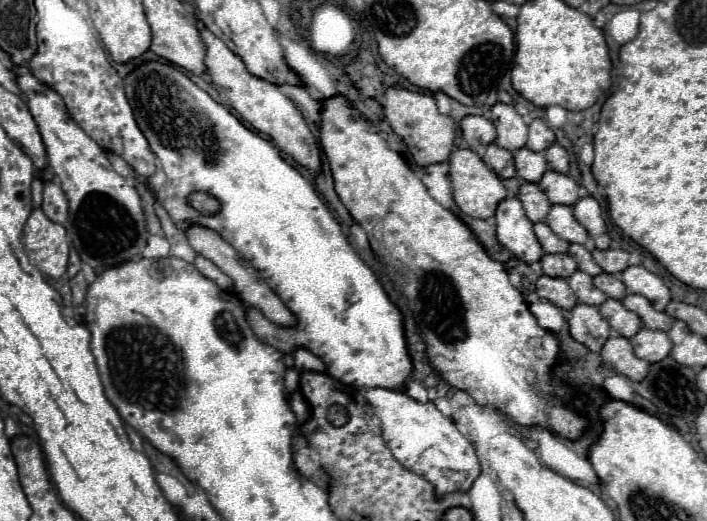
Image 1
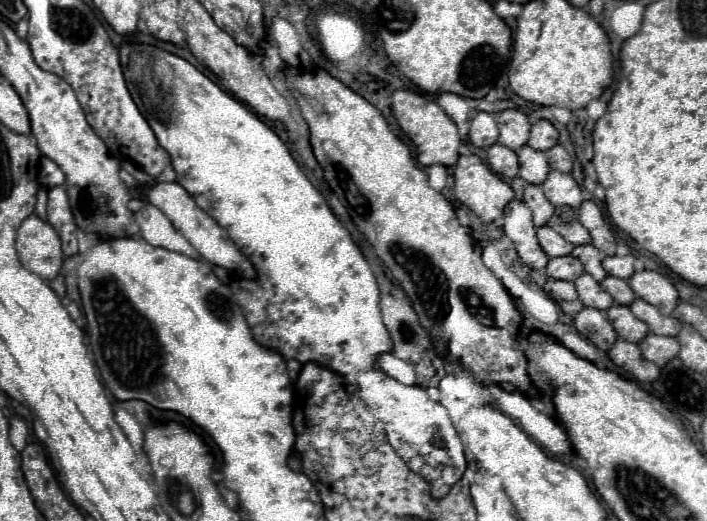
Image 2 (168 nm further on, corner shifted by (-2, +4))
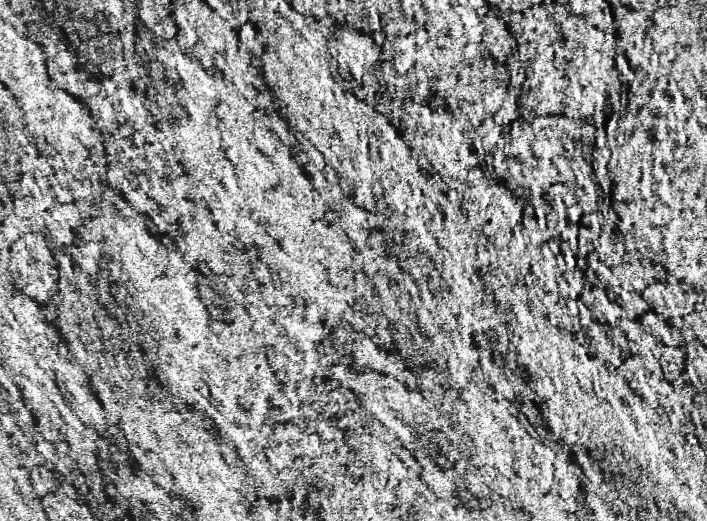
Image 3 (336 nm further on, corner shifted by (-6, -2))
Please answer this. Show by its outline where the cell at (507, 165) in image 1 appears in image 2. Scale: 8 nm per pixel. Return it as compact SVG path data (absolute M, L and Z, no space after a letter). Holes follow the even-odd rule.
M494 144L488 148L488 164L500 176L506 176L506 178L518 176L518 156L514 150L502 144Z

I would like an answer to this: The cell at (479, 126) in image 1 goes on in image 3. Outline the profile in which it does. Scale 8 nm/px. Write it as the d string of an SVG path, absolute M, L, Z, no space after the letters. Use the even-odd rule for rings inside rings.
M494 118L484 120L476 134L474 134L474 146L480 154L494 154L502 148L502 130L500 130L500 122Z

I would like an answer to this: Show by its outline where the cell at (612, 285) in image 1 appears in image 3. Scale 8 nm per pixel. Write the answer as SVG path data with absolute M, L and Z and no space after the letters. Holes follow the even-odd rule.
M610 286L606 290L606 296L610 296L610 302L618 304L624 312L624 316L630 316L632 320L638 320L642 316L642 312L646 312L646 304L642 304L642 298L636 294L630 294L618 286Z

